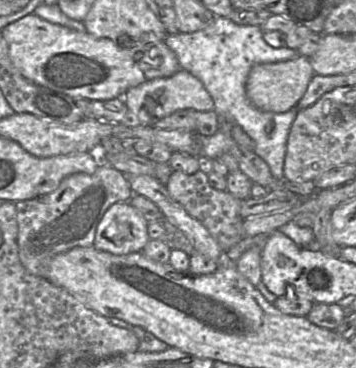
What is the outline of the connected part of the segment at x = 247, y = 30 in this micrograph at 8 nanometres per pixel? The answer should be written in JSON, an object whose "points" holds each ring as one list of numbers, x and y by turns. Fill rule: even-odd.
{"points":[[215,17,206,28,193,33,167,35,166,45,175,53,181,69,199,79,214,101,218,116,218,129,226,136,231,135,232,126,237,124,254,142,254,153,269,166,277,179,284,179,284,161,291,126,299,110,291,108,284,113,266,112,255,108,246,96,246,81,253,66,262,63,288,61,298,57,297,50,274,48,263,38,264,30,258,25,238,25,227,17],[273,122,273,132,267,134,265,127]]}

